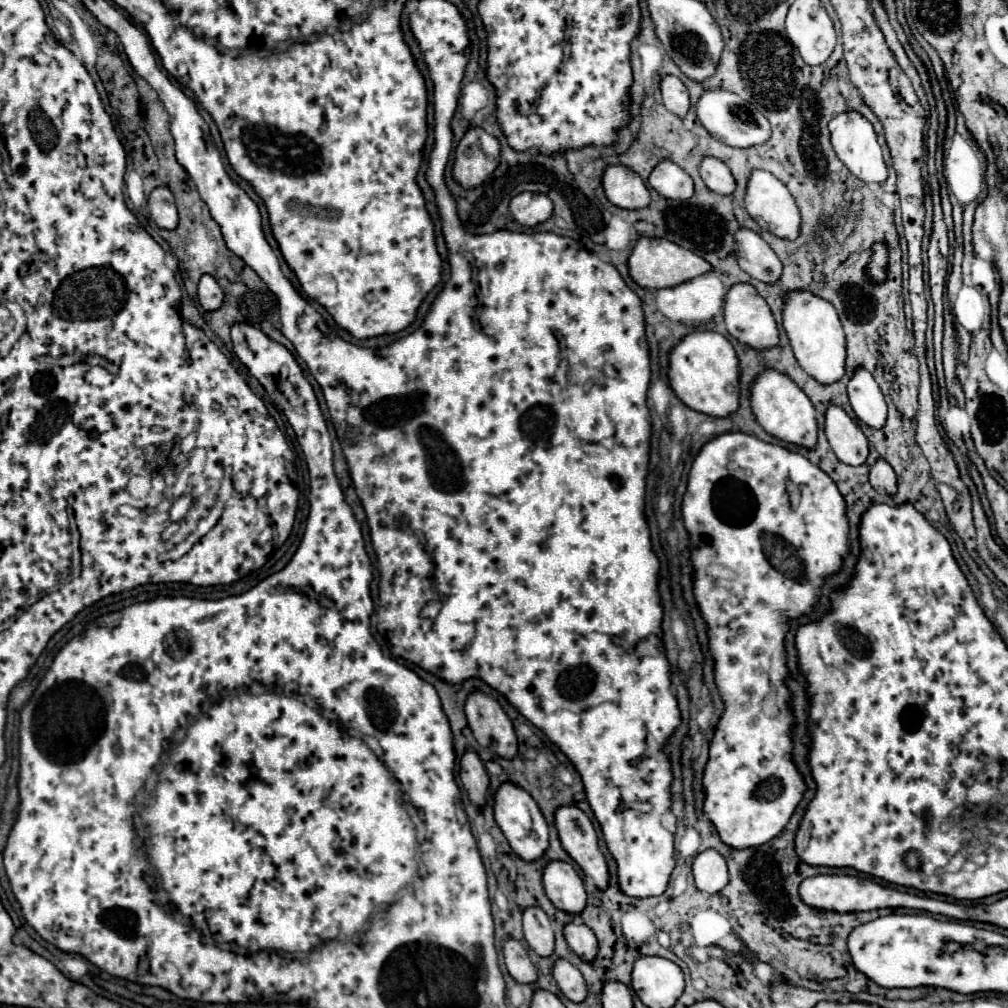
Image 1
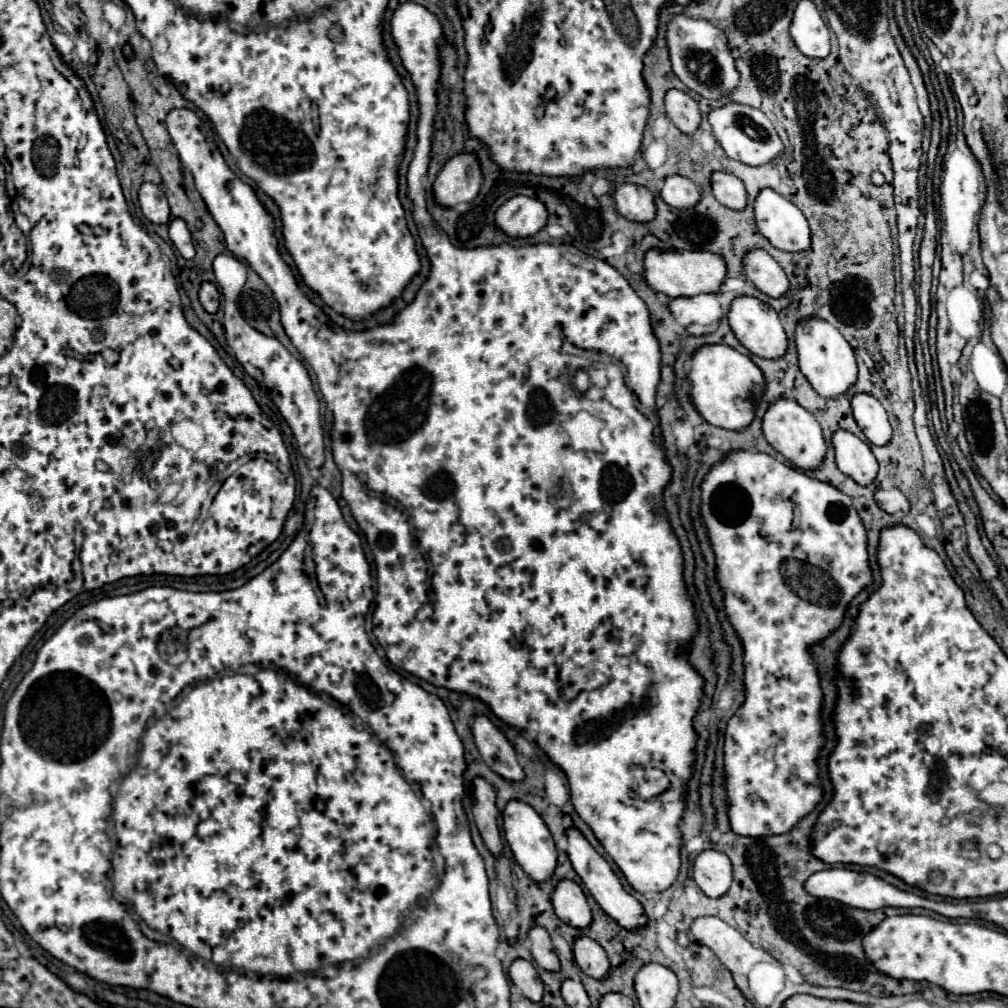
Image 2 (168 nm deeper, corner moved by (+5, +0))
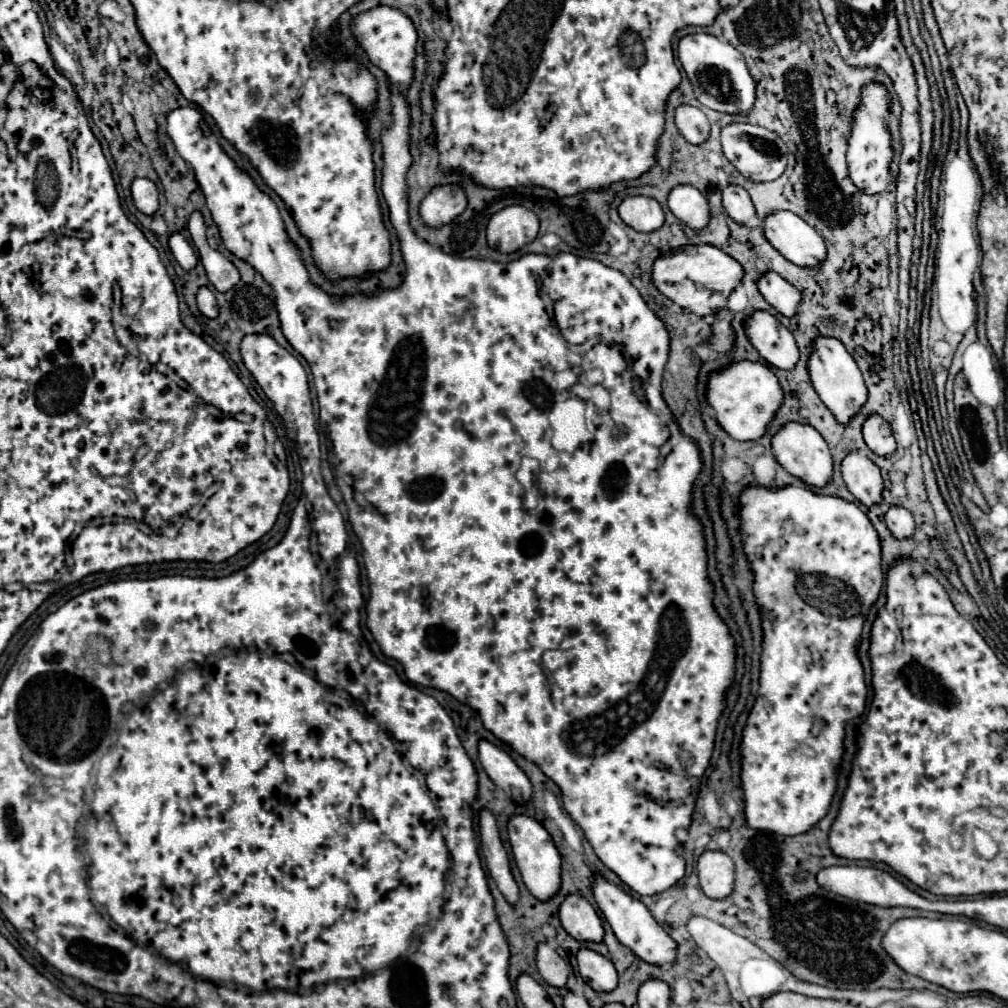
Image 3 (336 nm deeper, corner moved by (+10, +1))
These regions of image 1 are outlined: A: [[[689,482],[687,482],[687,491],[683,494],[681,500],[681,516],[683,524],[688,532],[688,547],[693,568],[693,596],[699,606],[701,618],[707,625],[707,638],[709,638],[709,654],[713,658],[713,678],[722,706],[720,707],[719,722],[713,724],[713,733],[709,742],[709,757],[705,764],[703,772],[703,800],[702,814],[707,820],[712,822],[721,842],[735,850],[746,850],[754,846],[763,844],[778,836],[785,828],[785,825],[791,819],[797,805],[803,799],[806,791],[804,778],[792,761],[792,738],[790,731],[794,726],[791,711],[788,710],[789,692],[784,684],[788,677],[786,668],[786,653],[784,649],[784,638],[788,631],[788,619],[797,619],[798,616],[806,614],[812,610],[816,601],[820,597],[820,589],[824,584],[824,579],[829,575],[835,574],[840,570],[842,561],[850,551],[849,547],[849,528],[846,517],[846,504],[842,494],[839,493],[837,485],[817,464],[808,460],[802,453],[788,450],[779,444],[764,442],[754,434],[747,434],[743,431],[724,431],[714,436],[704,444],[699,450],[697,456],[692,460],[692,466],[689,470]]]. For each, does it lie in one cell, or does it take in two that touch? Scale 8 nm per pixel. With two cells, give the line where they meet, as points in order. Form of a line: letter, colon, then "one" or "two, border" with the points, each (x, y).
A: one

